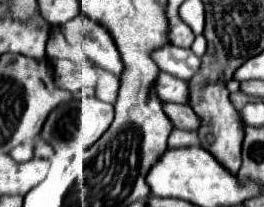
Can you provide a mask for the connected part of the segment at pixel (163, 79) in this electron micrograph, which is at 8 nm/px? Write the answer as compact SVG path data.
M160 71L156 81L154 81L154 93L162 99L162 101L170 101L170 103L186 103L188 101L188 83L172 77L170 73Z

